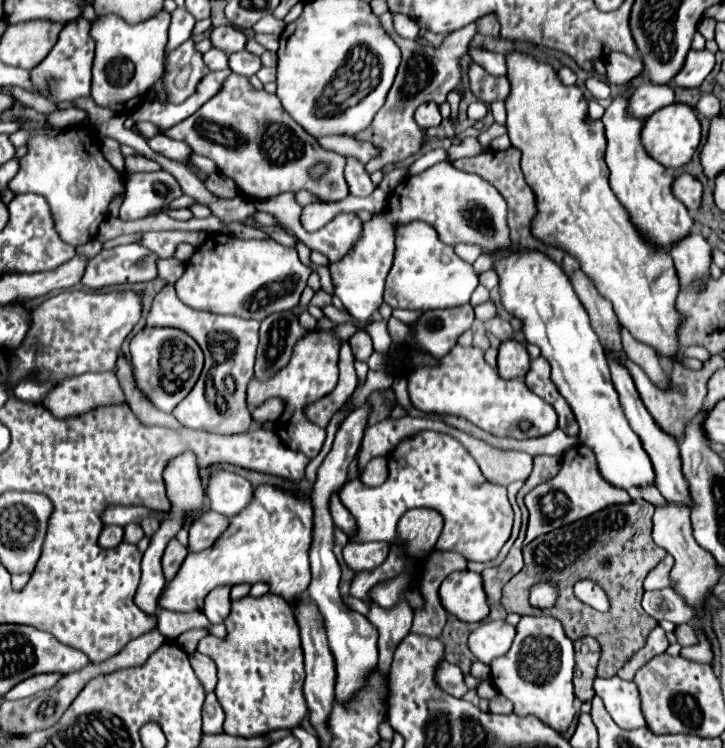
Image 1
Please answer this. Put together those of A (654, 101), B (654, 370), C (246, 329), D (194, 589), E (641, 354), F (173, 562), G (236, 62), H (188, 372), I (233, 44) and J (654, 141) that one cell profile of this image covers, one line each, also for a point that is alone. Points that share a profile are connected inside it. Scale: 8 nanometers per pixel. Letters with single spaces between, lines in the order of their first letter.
A
B E
C
D
F
G
H
I
J

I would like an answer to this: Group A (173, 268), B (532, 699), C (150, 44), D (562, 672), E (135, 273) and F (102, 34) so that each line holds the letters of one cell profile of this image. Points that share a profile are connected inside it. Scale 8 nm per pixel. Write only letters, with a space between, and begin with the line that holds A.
A
B D
C F
E

